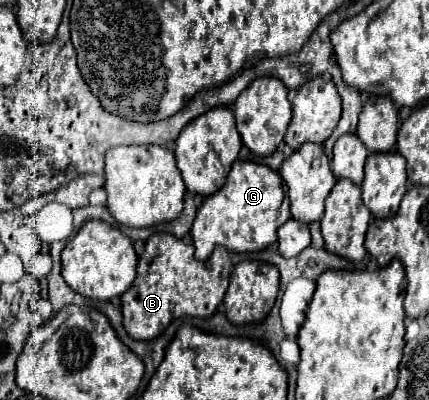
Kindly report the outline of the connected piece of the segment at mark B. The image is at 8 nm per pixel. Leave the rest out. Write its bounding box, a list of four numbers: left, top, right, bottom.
[122,233,232,341]

